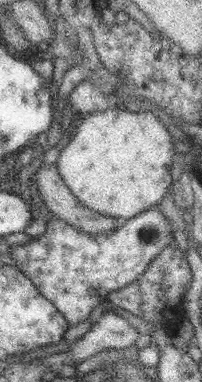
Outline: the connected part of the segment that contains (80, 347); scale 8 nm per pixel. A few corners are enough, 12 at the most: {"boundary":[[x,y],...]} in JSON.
{"boundary":[[114,311],[71,345],[80,364],[136,346],[141,332]]}

